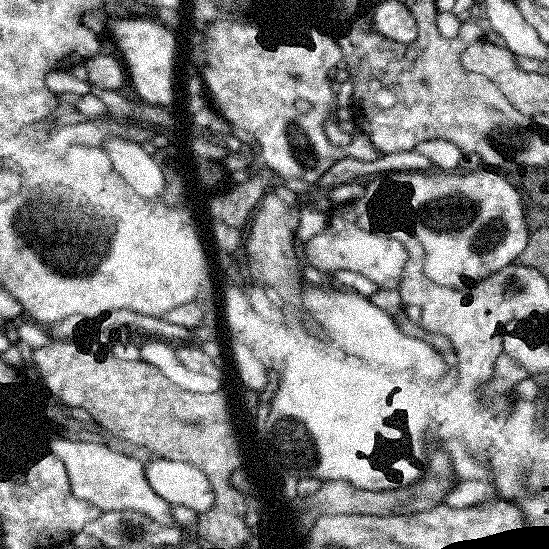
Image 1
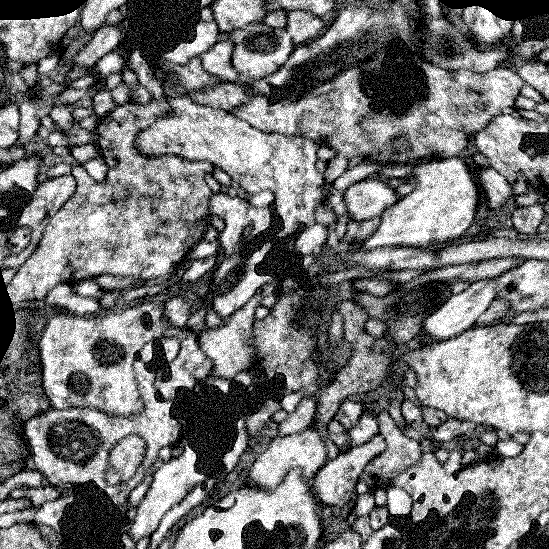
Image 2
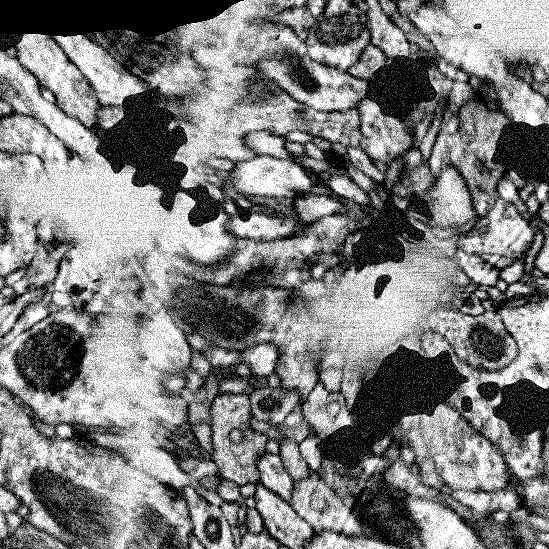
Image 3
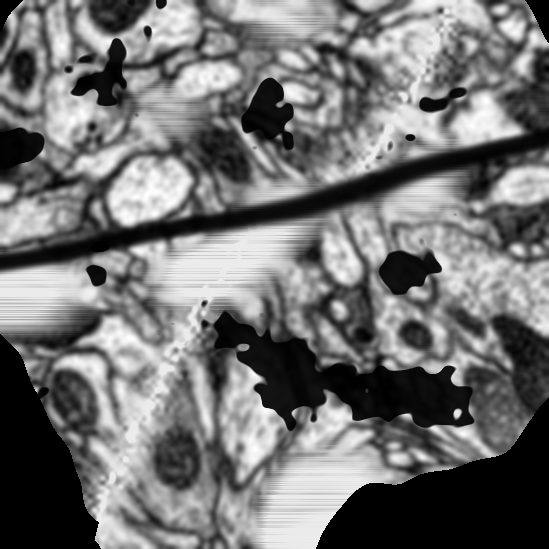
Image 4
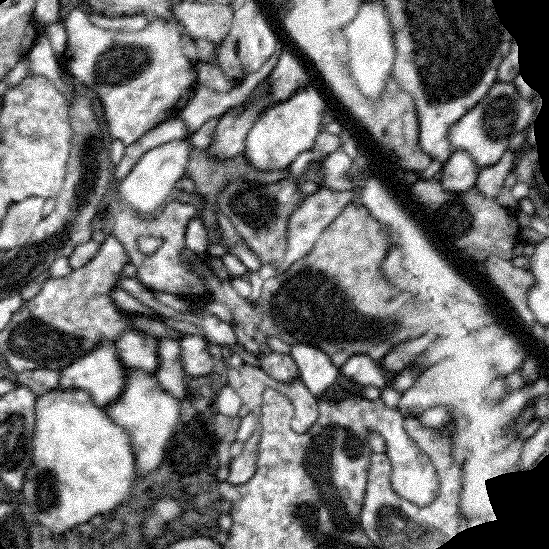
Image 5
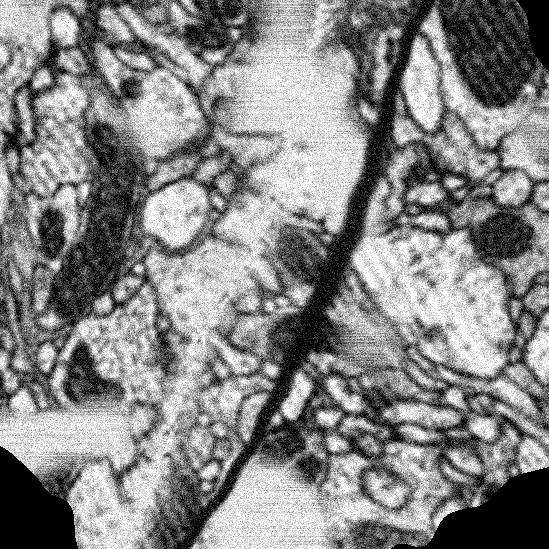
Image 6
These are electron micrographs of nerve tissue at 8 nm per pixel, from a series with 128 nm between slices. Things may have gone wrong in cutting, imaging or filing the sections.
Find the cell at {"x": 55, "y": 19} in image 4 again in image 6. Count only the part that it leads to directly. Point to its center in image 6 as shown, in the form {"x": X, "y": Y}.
{"x": 233, "y": 81}

